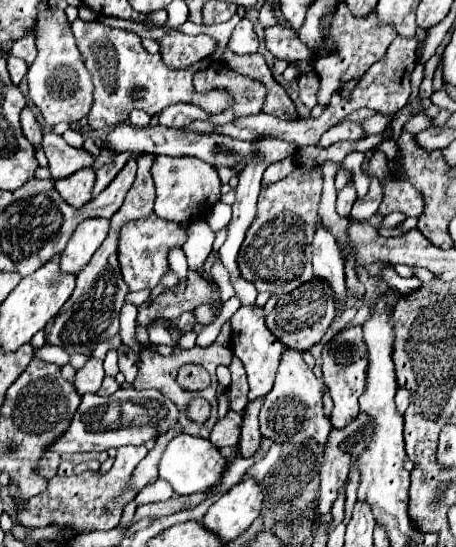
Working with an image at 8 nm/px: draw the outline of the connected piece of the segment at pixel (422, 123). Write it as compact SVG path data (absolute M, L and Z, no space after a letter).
M419 112L417 116L413 116L413 118L409 118L407 122L405 122L405 126L403 126L403 132L411 132L411 134L419 134L421 130L427 130L431 126L431 120L423 114L423 112Z

